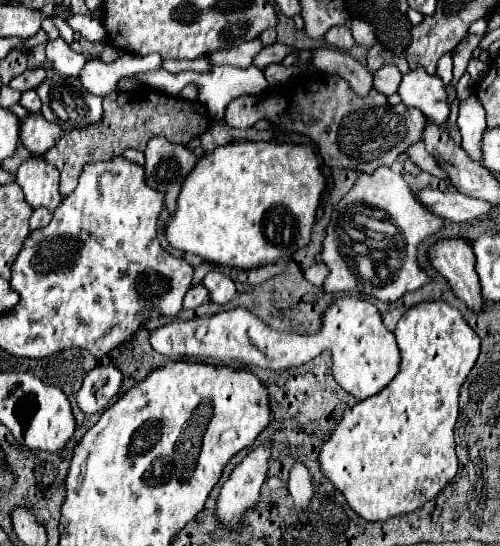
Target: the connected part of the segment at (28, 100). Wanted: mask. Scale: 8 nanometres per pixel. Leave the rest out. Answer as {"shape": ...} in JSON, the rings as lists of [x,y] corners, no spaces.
{"shape":[[[25,91],[21,95],[21,101],[19,101],[25,109],[29,109],[31,113],[39,113],[41,111],[41,101],[39,101],[39,95],[35,91]]]}

